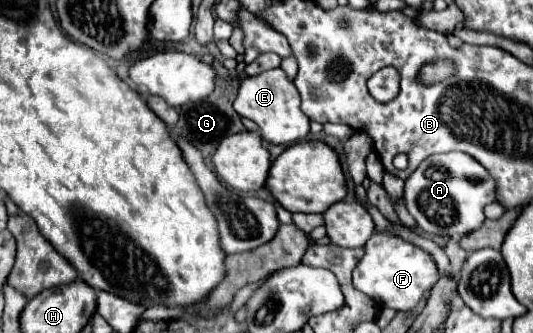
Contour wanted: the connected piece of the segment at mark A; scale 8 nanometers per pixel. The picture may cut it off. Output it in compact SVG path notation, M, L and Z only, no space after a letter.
M451 151L431 155L431 159L425 159L413 171L405 181L405 201L409 213L425 233L437 237L463 237L483 225L483 209L495 201L495 187L495 179L477 163L477 159L461 151Z

